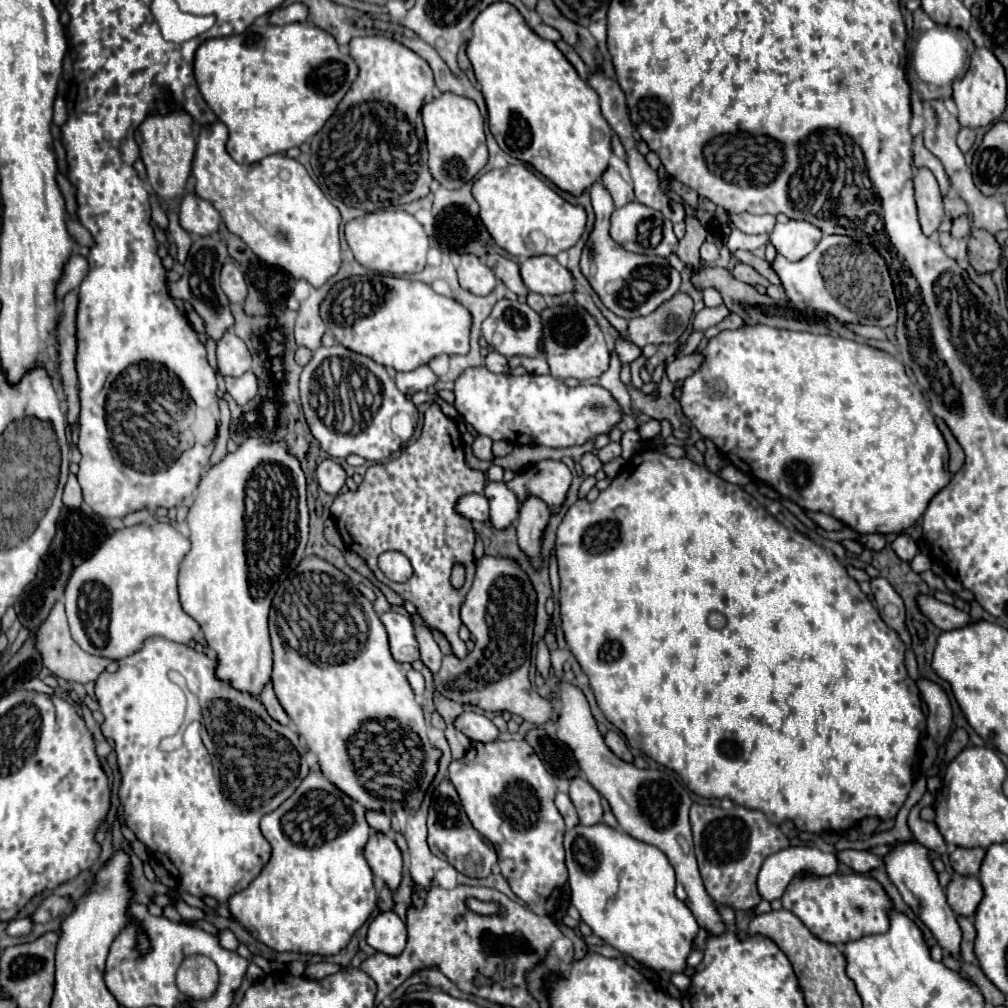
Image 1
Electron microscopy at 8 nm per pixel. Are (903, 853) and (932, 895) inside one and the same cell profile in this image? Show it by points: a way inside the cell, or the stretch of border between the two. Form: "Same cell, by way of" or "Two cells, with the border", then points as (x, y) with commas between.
Same cell, by way of (913, 874)

